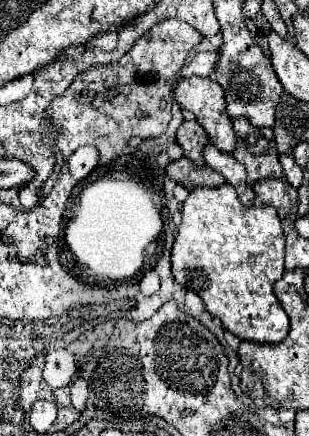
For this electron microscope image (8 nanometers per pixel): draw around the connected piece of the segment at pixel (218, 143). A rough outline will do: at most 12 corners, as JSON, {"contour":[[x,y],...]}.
{"contour":[[183,77],[173,95],[219,151],[237,139],[217,81]]}

